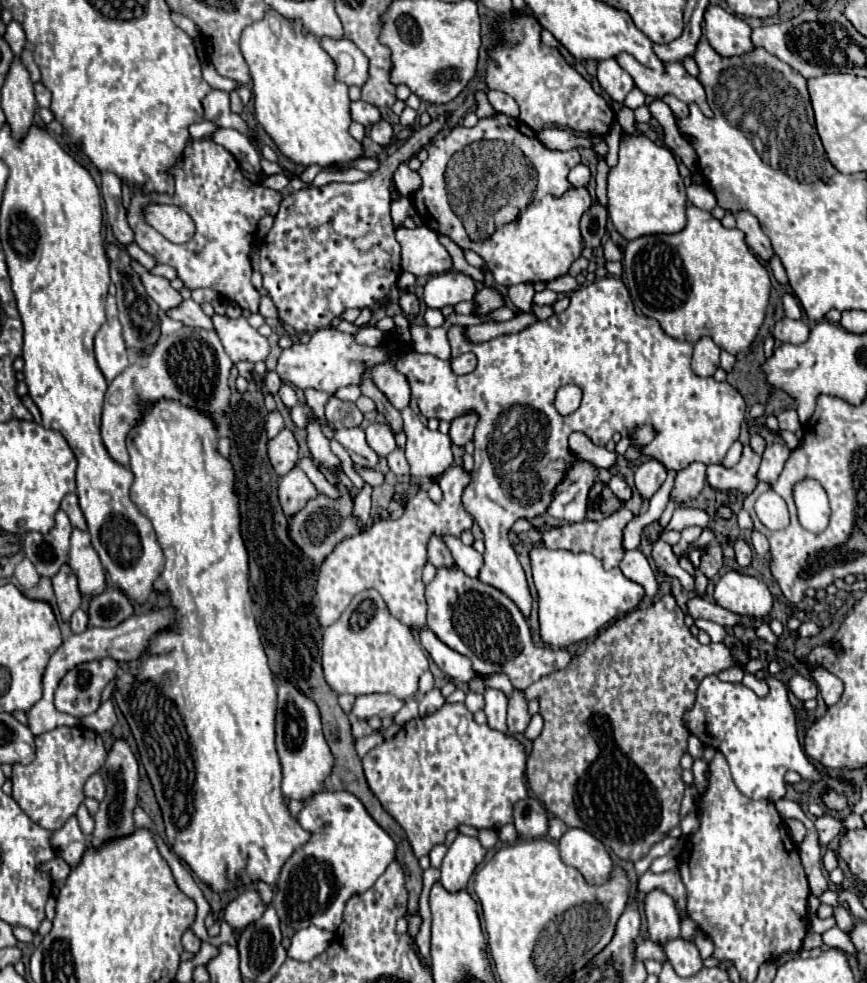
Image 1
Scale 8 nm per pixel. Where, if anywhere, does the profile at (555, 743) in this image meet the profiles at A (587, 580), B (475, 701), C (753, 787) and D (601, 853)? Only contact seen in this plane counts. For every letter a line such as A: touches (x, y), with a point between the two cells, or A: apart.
A: touches (623, 615)
B: apart
C: touches (693, 702)
D: touches (592, 834)

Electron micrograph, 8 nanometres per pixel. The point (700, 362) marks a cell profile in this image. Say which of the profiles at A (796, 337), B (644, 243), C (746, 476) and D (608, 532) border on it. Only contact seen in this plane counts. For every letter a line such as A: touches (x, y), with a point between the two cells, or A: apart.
A: apart
B: touches (711, 339)
C: apart
D: apart

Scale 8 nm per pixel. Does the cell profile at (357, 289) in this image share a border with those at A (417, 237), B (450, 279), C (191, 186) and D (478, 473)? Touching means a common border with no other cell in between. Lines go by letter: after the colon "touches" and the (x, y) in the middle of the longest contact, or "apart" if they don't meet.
A: touches (400, 248)
B: apart
C: touches (279, 205)
D: touches (321, 328)

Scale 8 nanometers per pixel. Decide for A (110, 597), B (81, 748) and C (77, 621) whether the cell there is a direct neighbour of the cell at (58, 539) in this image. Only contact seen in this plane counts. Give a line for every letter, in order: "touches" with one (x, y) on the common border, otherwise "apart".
A: apart
B: apart
C: apart

